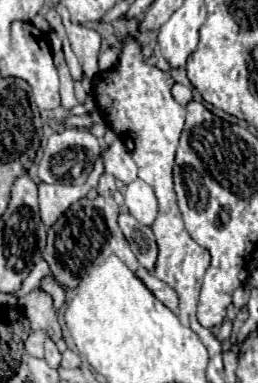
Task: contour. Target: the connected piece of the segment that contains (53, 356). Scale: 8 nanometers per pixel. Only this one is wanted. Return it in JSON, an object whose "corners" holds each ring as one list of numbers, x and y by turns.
{"corners":[[46,339,46,343,44,343,44,347,46,347,46,363,50,365,50,367,58,367,60,365,60,351,56,349,56,345,54,345,54,341,52,339]]}

